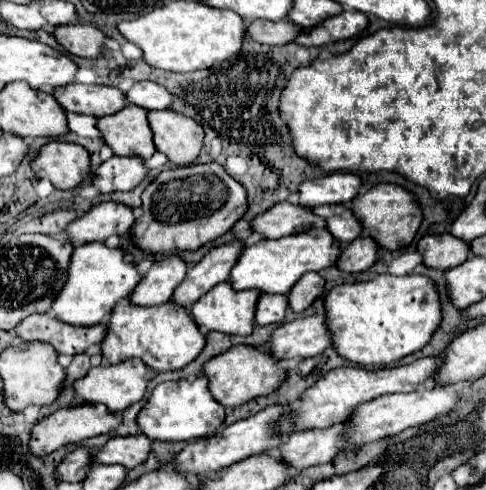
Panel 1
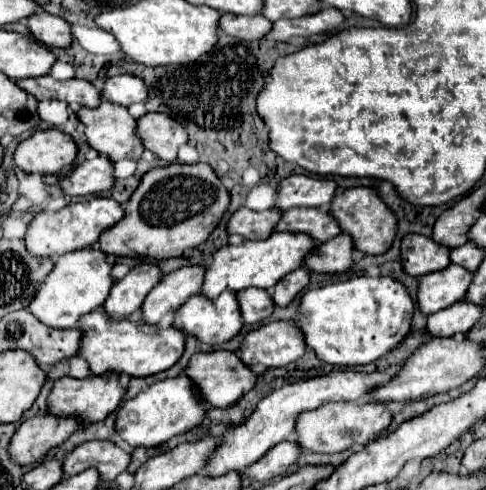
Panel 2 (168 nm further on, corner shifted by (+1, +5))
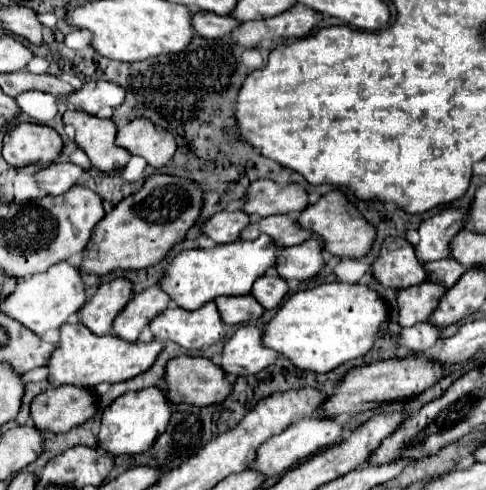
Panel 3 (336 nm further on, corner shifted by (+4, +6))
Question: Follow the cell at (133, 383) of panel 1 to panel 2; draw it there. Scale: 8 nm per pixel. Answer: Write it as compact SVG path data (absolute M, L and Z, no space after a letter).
M89 375L85 379L61 377L55 381L55 387L49 395L49 413L53 415L77 415L85 423L95 423L105 419L111 411L115 411L127 393L127 387L121 383L121 375Z

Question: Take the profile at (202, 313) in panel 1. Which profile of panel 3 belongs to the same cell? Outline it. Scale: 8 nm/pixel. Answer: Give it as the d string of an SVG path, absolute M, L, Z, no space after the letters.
M214 302L192 312L170 306L150 322L150 330L154 340L170 340L186 350L200 350L224 338L222 320Z

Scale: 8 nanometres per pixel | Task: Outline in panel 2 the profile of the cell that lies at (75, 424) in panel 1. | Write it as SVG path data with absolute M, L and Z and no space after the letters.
M53 413L25 419L11 439L9 453L19 465L35 465L47 451L61 445L83 427L79 417L57 417Z

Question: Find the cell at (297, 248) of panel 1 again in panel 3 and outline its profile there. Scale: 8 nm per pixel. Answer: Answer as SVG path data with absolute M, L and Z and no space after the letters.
M258 236L256 240L248 242L238 240L230 244L218 244L206 250L182 250L166 266L160 278L160 288L176 302L176 306L184 310L196 310L218 296L248 294L256 278L264 276L276 264L276 256L278 248L268 236Z

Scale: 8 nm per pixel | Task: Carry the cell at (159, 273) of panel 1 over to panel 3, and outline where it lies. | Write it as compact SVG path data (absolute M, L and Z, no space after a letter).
M114 278L110 282L104 282L94 298L90 298L80 310L80 322L92 330L98 336L110 334L112 322L118 316L118 312L128 304L132 296L132 284L124 278Z

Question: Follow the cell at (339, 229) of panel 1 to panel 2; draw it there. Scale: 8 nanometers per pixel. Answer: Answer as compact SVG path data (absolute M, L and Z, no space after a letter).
M295 207L289 211L283 211L279 225L275 231L299 231L311 235L317 243L325 243L327 239L333 239L335 235L341 235L339 223L335 219L329 219L329 211L325 209L307 209L307 207Z

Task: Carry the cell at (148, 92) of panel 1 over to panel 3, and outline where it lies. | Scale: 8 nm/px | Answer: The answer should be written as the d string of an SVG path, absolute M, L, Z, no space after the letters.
M106 80L86 82L82 88L74 90L66 98L58 98L58 102L72 104L74 108L86 114L98 114L100 106L110 106L110 108L120 106L124 102L124 88Z

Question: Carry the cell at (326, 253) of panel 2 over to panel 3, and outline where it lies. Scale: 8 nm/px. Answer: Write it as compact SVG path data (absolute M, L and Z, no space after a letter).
M310 238L304 244L282 248L274 266L274 272L284 280L308 280L316 276L322 266L322 248L318 238Z

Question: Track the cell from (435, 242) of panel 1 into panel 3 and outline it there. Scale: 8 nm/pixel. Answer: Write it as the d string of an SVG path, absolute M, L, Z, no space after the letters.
M386 238L378 258L370 266L370 274L386 288L410 288L426 280L422 264L416 260L414 248L404 238Z

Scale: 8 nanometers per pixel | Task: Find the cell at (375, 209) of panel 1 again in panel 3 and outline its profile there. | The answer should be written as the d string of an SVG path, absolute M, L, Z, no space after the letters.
M340 190L326 192L318 202L306 206L298 216L298 226L304 230L310 230L314 236L318 236L324 244L324 252L330 252L334 256L346 256L346 258L362 258L372 248L372 242L376 238L374 226L368 224L362 214L344 198Z

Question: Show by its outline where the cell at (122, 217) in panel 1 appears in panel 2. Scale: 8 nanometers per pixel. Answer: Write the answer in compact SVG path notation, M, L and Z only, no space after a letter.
M95 197L89 201L73 203L57 213L41 211L29 223L29 229L25 233L25 243L27 243L27 249L37 257L61 257L69 251L91 247L99 239L99 235L105 229L119 223L119 219L123 219L123 215L125 215L123 207L111 197Z

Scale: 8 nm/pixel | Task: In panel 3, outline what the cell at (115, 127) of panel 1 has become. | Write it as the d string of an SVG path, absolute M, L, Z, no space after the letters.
M66 110L62 120L66 126L74 126L76 144L88 154L92 168L112 174L128 164L130 152L114 144L116 124L110 118L102 120L78 110Z

